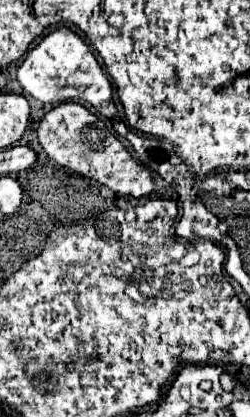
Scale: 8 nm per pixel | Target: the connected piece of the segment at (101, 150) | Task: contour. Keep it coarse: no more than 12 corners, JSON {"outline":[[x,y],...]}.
{"outline":[[78,102],[42,116],[50,160],[140,198],[150,172]]}

